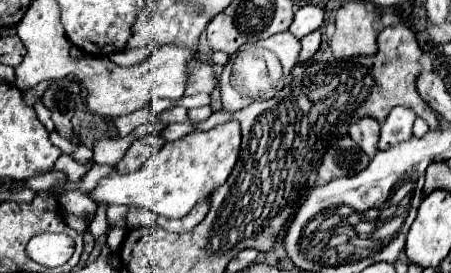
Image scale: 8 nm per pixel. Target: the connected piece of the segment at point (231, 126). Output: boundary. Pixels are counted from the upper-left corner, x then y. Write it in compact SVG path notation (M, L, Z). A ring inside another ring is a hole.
M229 121L213 127L211 131L195 131L177 141L165 143L141 169L133 173L119 173L113 169L95 187L93 199L103 203L139 205L151 209L155 215L167 219L185 217L203 197L209 197L225 177L231 173L241 145L241 129L237 121Z

